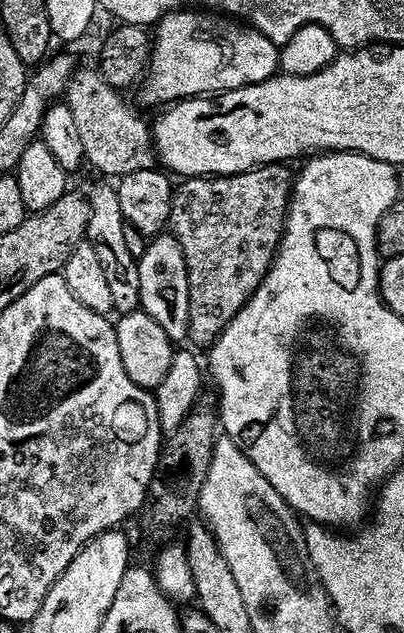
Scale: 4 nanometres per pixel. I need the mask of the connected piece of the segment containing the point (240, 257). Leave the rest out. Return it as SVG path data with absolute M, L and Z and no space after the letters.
M288 164L265 165L261 169L253 169L249 173L240 173L234 177L194 177L185 179L176 186L173 195L173 206L170 211L168 228L172 236L183 247L183 255L187 259L189 268L189 294L191 295L191 323L189 324L189 341L197 344L196 348L201 351L208 350L215 344L221 332L228 327L243 311L243 307L259 291L259 287L264 283L265 276L269 273L269 268L273 266L273 261L277 258L277 251L281 244L281 238L285 236L285 222L289 219L289 203L293 200L293 187L295 184L295 173L292 173Z

